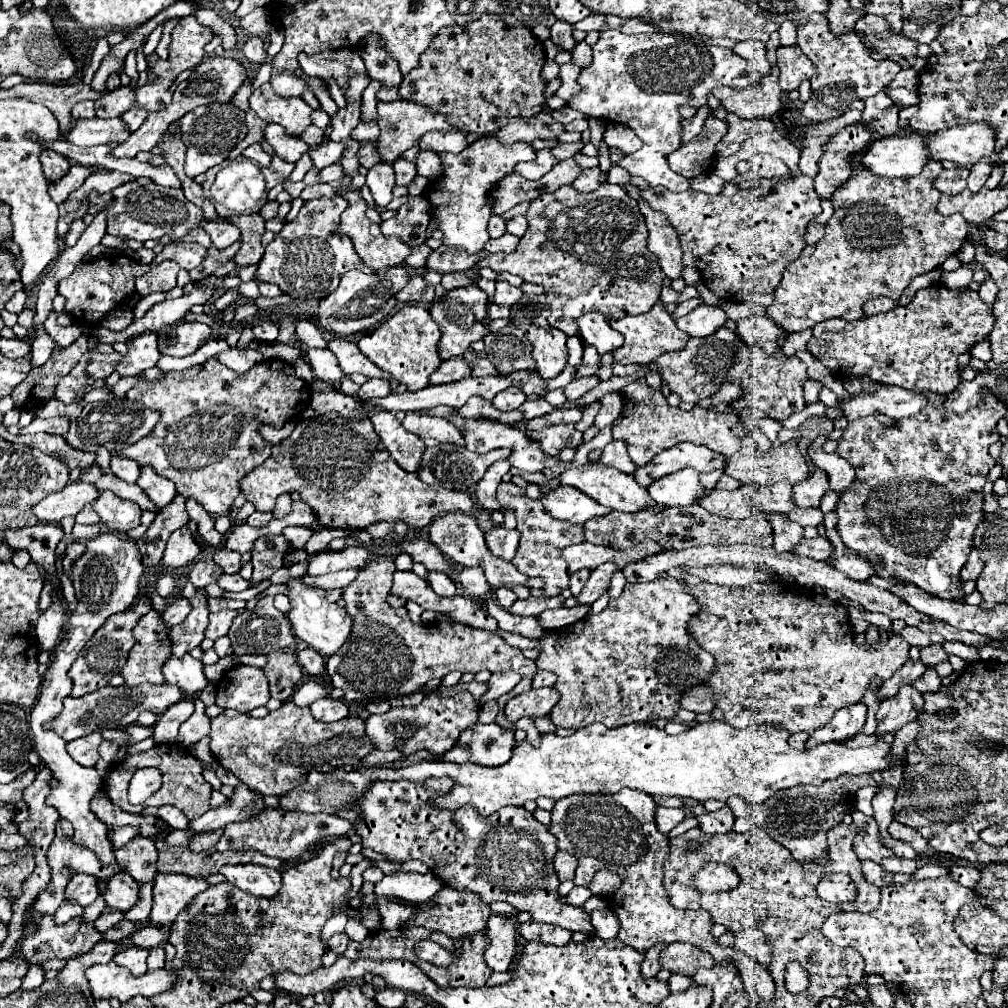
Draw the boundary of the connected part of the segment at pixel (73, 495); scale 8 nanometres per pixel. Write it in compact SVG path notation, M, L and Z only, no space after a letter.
M67 483L63 491L57 491L43 501L39 501L33 511L41 523L59 523L65 515L77 515L85 503L95 501L99 495L99 489L93 483Z

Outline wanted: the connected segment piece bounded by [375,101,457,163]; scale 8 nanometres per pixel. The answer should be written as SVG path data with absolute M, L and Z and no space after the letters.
M377 101L377 123L379 123L379 139L375 143L375 151L381 157L381 161L387 163L399 159L403 151L419 143L427 131L457 131L447 123L445 115L431 115L429 109L409 101L387 101L387 103Z

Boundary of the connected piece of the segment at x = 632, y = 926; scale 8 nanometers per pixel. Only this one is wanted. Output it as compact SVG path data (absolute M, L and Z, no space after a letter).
M621 789L613 795L569 795L561 801L555 801L551 809L549 833L557 837L557 847L561 851L573 853L579 859L575 873L575 885L587 887L593 875L599 869L609 869L623 877L623 885L613 893L617 901L617 917L621 923L617 939L625 945L645 953L655 943L691 943L715 957L715 961L731 959L741 971L743 979L755 983L757 997L769 1005L773 1003L775 983L767 969L757 961L747 957L733 947L717 945L717 939L711 935L711 917L705 911L681 911L669 903L667 891L663 887L663 861L669 855L669 839L659 833L655 827L655 809L657 803L651 795Z

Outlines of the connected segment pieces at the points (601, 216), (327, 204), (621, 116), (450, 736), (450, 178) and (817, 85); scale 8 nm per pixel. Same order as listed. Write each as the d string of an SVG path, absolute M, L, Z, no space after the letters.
M603 183L593 193L577 193L573 187L565 185L553 193L543 193L535 201L531 201L527 213L527 233L521 237L515 253L493 253L477 263L477 267L489 267L495 273L507 271L511 275L519 275L525 281L537 283L545 287L545 295L551 305L549 323L561 329L567 337L579 335L577 317L589 311L599 311L607 321L621 319L625 315L641 315L647 313L657 301L661 293L661 281L665 275L657 265L657 257L647 249L647 227L641 211L637 209L637 201L631 199L623 187Z
M339 195L307 201L301 207L299 215L293 221L285 223L281 233L275 235L275 239L267 245L265 255L257 265L255 281L277 283L285 295L301 301L327 297L337 289L341 275L351 269L367 274L376 273L357 257L349 237L337 233L337 221L345 209L347 201Z
M607 29L607 31L601 31L599 41L591 49L595 53L593 63L581 71L577 81L583 89L569 99L569 107L589 113L589 115L595 115L597 119L609 119L613 123L623 123L623 125L631 127L637 133L637 137L643 141L643 147L631 155L625 155L619 161L619 165L623 169L627 169L631 175L643 177L649 185L653 185L653 187L663 185L671 191L687 191L689 189L689 179L673 173L667 165L667 155L673 153L673 149L677 149L681 145L679 123L683 117L679 115L677 107L693 105L699 109L701 105L707 105L707 95L713 91L713 87L727 85L727 87L745 89L749 83L753 83L761 77L757 67L751 61L747 61L745 57L737 55L733 49L715 47L715 45L707 45L707 43L703 45L685 35L671 35L671 33L625 35L625 33L619 33L617 29Z
M433 689L415 707L395 707L383 715L369 715L365 719L365 733L379 751L397 749L405 755L417 751L429 751L443 755L459 745L459 735L477 723L477 701L469 691L459 691L451 697L441 697L439 689Z
M479 137L459 155L441 153L443 175L433 181L427 201L431 203L431 219L443 231L443 245L461 245L469 255L483 251L483 245L489 241L487 223L489 223L489 207L485 203L491 187L501 181L505 175L515 171L517 163L533 161L535 149L525 143L503 145L495 141L495 137Z
M813 13L813 17L797 29L797 45L817 69L817 75L811 79L811 99L801 109L803 117L809 121L827 121L841 117L849 109L863 109L865 99L889 85L901 69L901 65L891 59L871 59L869 49L861 43L857 31L849 31L839 37L833 35L827 27L825 15L821 13Z

